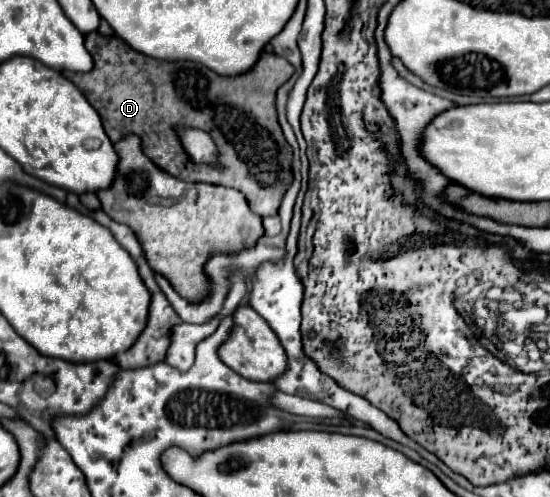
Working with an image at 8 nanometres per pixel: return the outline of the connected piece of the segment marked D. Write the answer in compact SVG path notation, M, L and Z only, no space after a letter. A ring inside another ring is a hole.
M99 32L85 36L85 46L93 56L95 68L89 74L65 74L89 100L89 104L97 110L103 120L103 128L107 136L117 142L121 136L137 134L143 140L143 152L165 172L173 174L185 182L209 182L227 188L239 190L251 208L253 214L265 218L275 216L287 188L293 182L293 150L287 144L275 108L275 96L279 86L283 86L293 76L293 66L285 62L285 58L277 58L275 54L263 52L259 62L245 74L235 78L223 78L213 74L201 64L195 62L161 62L155 58L145 58L143 54L131 50L123 40L117 36L109 38L101 36ZM179 126L183 128L199 128L211 134L219 150L219 164L221 168L213 168L207 164L195 164L189 160L187 152L181 146Z

